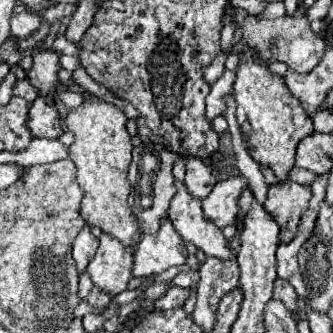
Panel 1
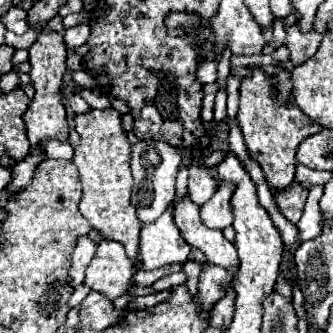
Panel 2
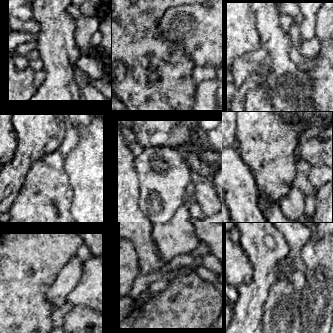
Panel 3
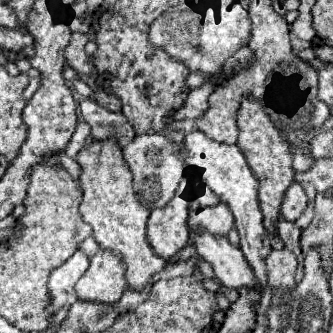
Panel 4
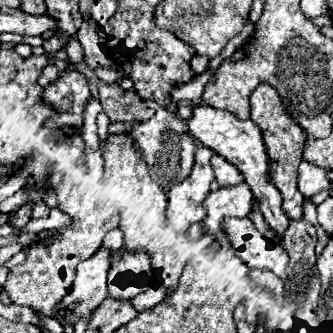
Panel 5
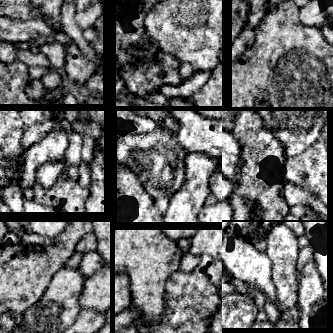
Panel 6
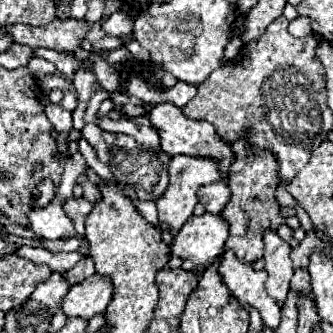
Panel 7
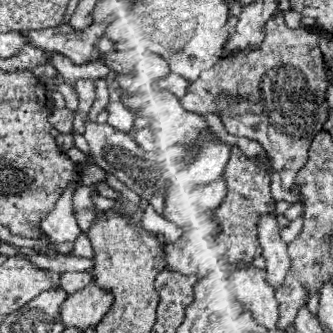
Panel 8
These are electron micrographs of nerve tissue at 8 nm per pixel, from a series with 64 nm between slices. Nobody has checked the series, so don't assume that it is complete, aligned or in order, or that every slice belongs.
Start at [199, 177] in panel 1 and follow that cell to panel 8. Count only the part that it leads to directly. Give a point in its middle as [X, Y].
[211, 195]

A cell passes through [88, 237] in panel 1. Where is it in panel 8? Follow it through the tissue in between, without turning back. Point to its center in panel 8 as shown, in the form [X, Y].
[28, 332]

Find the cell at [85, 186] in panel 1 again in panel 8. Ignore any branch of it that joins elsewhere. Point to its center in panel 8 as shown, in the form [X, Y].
[127, 259]

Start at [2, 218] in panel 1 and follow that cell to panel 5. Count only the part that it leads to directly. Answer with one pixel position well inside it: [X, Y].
[47, 276]

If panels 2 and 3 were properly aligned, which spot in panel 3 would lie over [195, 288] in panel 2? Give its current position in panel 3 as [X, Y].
[204, 283]

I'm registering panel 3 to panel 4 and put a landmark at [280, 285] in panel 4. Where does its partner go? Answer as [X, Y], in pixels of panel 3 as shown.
[283, 285]

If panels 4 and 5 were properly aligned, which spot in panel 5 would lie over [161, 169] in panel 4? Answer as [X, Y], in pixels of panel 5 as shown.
[178, 149]

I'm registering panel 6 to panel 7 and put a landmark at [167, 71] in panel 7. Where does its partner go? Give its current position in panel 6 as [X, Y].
[175, 59]

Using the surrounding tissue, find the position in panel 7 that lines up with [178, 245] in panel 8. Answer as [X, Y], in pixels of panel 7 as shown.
[175, 240]

